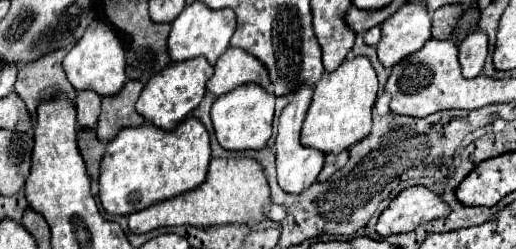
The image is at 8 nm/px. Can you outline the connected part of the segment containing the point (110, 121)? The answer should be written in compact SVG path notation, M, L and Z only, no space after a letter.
M125 81L123 89L115 95L103 97L101 115L97 123L99 141L111 141L121 127L139 127L145 119L135 111L135 101L143 89L141 81Z

